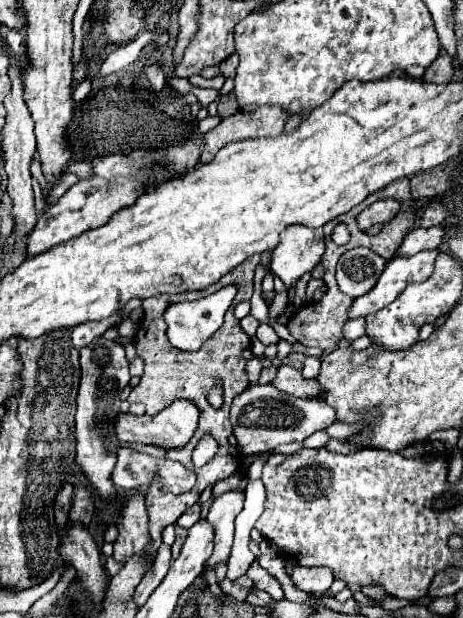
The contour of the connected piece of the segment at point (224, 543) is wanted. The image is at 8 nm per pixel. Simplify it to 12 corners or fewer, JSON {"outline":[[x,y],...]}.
{"outline":[[227,492],[213,502],[207,522],[215,532],[209,558],[213,570],[227,562],[233,522],[243,494]]}

